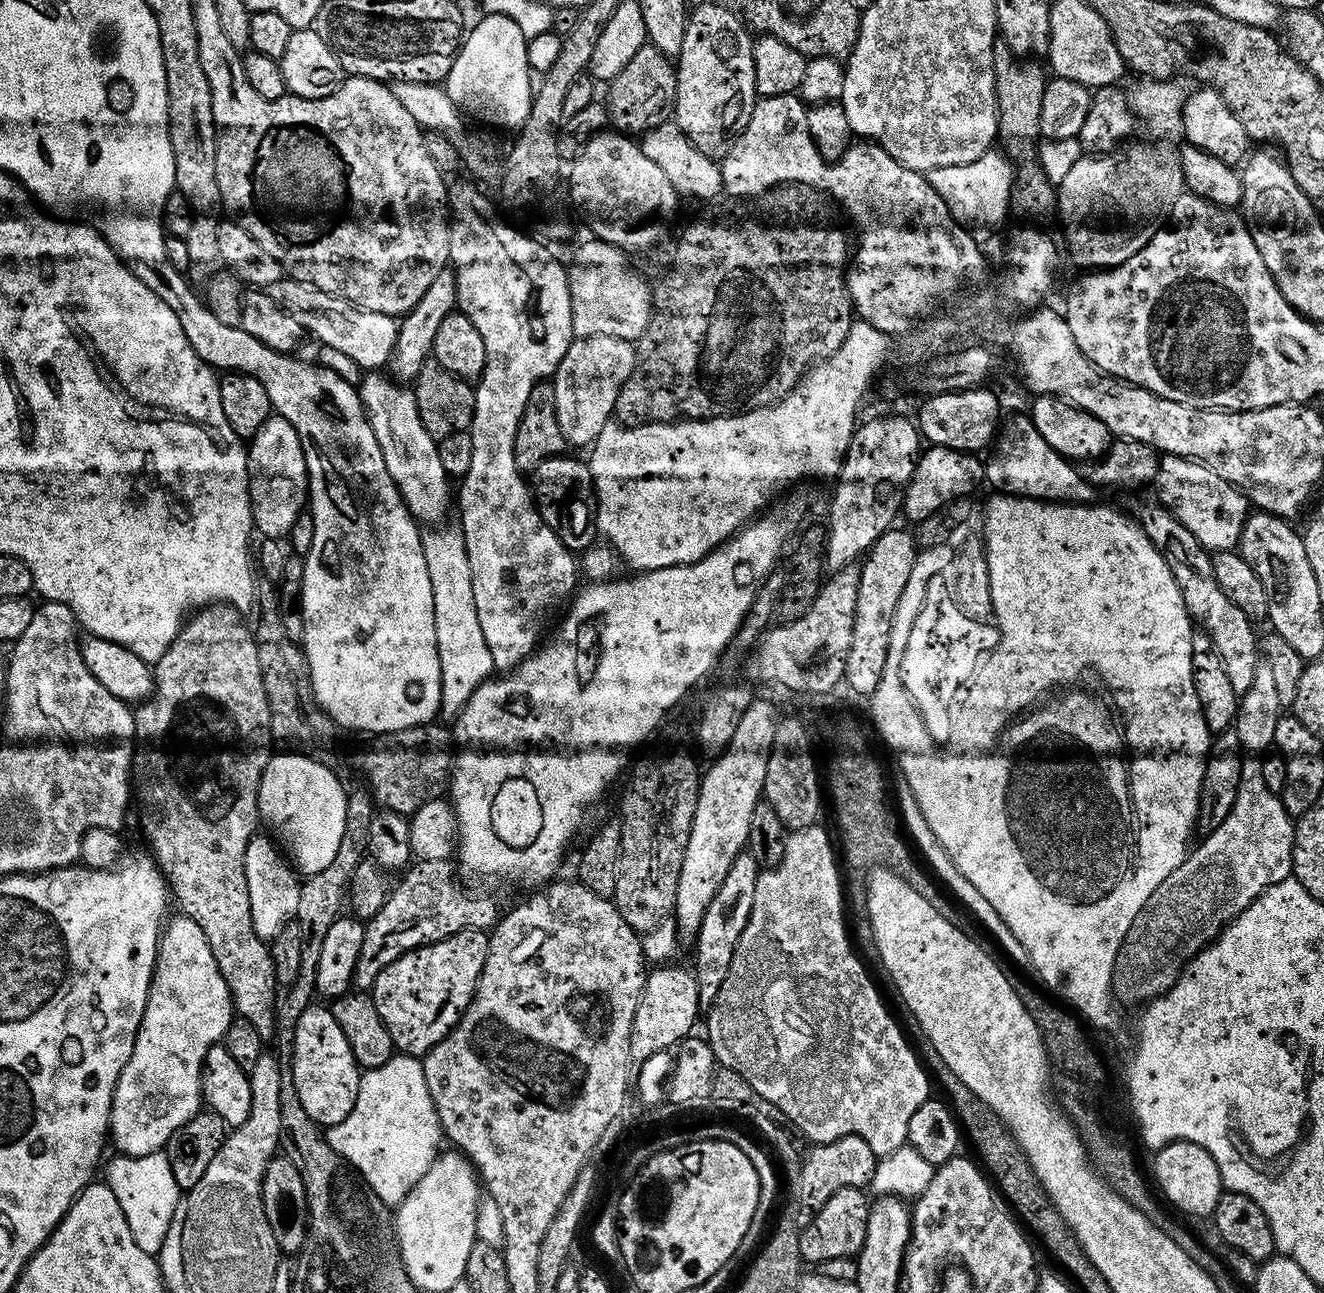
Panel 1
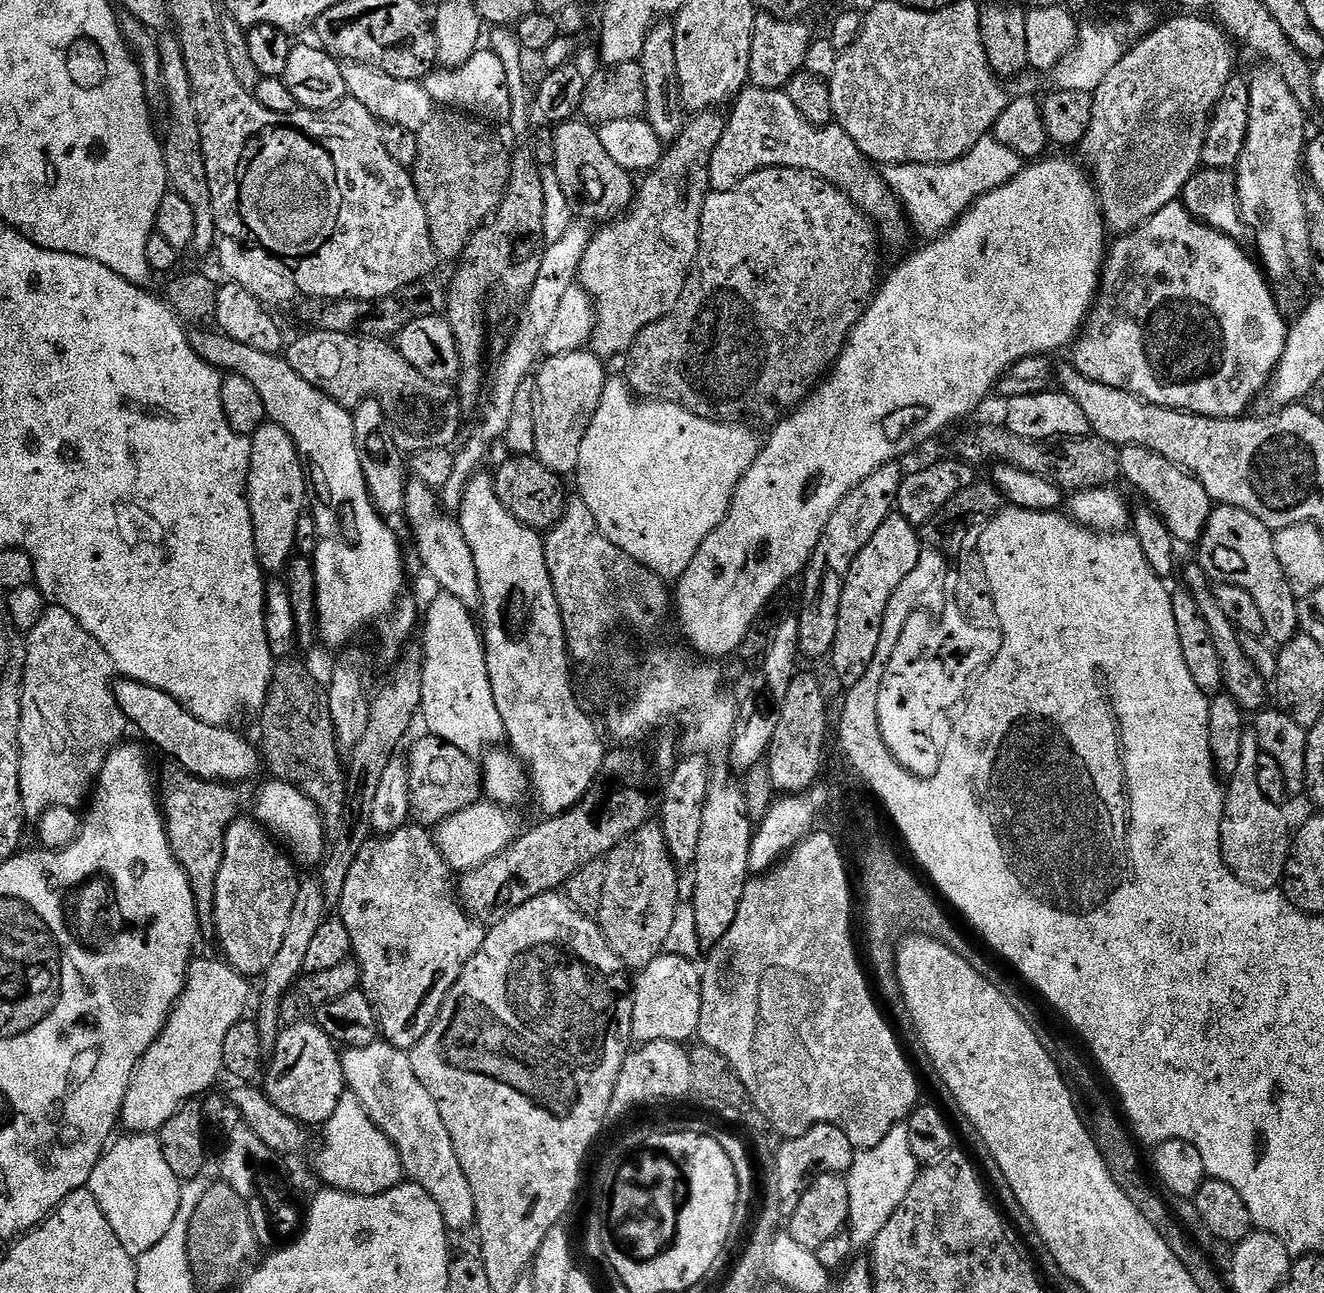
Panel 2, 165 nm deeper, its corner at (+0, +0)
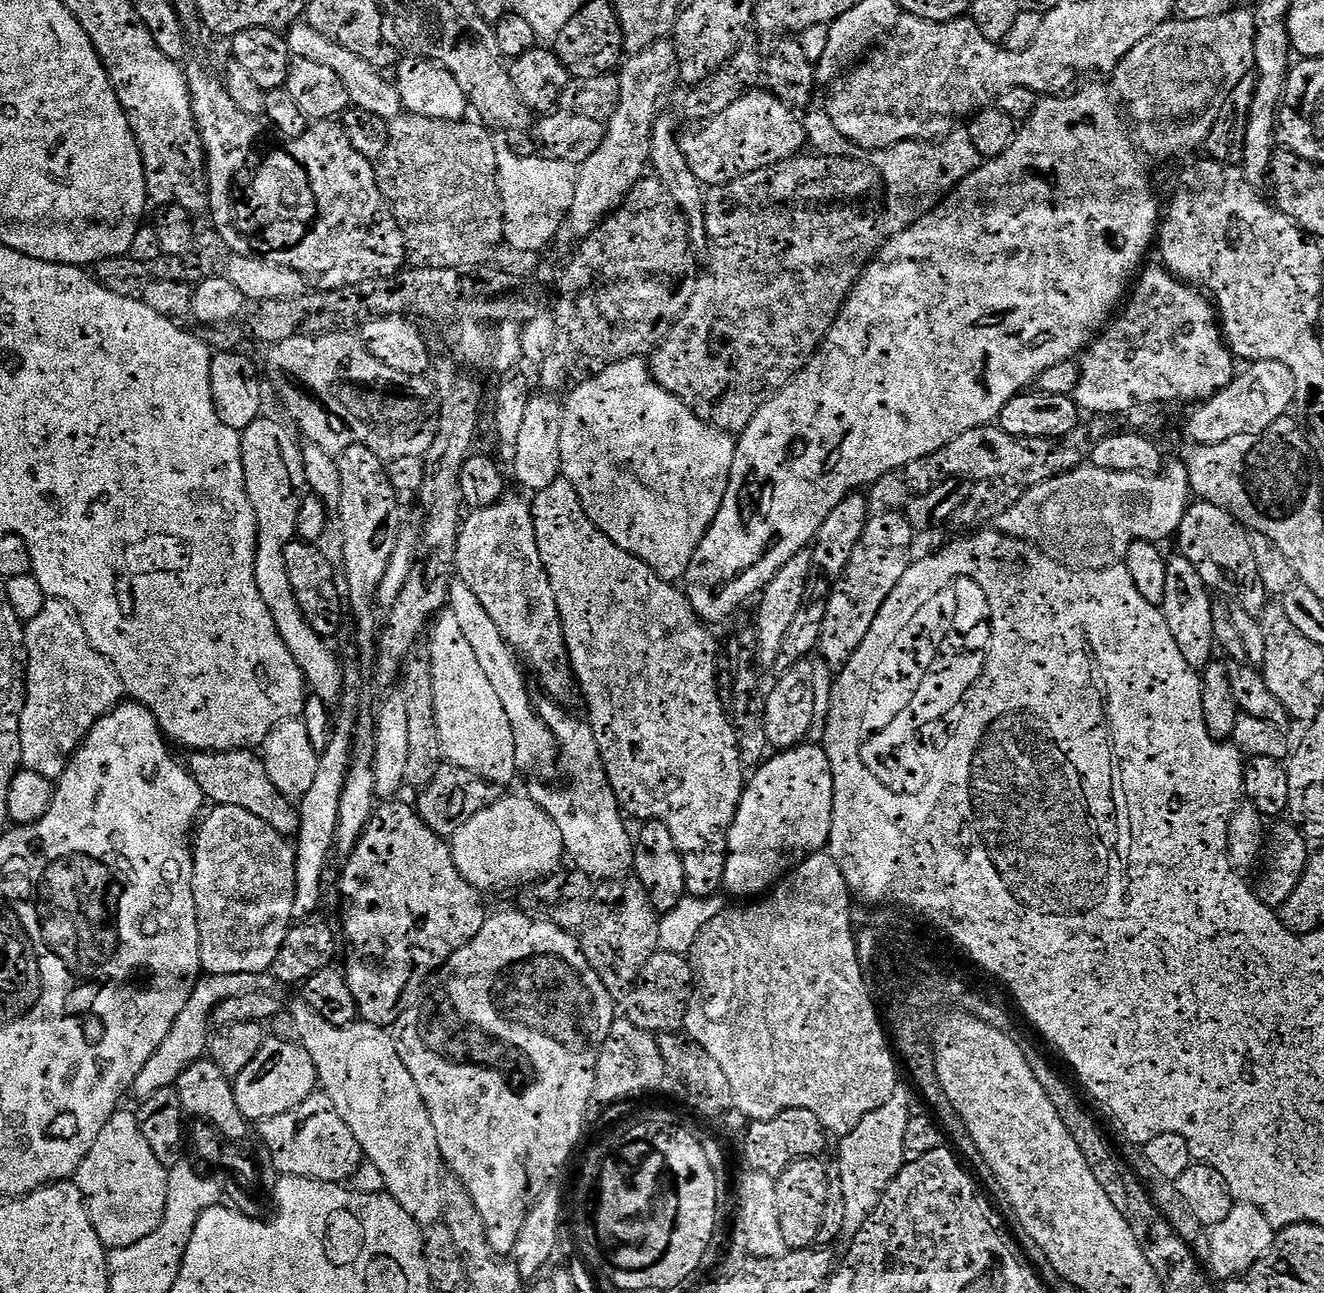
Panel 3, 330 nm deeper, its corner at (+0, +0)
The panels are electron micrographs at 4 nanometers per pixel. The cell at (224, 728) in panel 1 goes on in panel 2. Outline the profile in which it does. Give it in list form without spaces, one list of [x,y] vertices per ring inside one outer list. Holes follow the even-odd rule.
[[[177,772],[168,782],[162,796],[162,815],[168,834],[168,842],[176,860],[188,876],[188,882],[196,899],[196,911],[208,914],[212,911],[216,878],[224,853],[225,830],[235,819],[235,792],[219,781],[198,779],[185,772]]]

